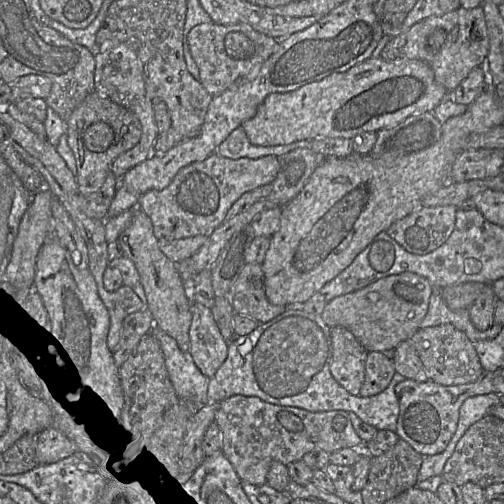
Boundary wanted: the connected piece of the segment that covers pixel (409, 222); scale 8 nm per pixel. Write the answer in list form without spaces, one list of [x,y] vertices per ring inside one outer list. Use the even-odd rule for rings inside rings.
[[[421,207],[394,222],[387,234],[406,251],[428,254],[443,245],[455,228],[458,207]]]

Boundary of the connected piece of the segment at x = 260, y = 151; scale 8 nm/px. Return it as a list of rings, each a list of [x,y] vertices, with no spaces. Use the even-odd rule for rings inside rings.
[[[240,126],[217,148],[216,154],[229,159],[258,159],[265,156],[281,157],[298,148],[308,148],[312,140],[301,140],[287,145],[256,146],[251,144],[245,130]]]

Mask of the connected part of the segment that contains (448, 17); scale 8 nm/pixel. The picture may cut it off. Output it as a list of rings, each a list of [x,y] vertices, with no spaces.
[[[459,7],[441,16],[432,16],[414,24],[406,32],[390,39],[380,53],[385,61],[416,59],[427,63],[434,73],[437,83],[451,93],[475,68],[486,64],[489,51],[489,35],[482,7],[467,10]]]

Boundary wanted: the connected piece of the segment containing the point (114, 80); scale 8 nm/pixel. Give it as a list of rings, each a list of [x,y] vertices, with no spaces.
[[[116,45],[110,48],[99,48],[95,50],[95,87],[102,94],[114,102],[132,111],[140,120],[142,135],[139,142],[130,150],[121,154],[113,163],[111,173],[118,179],[149,158],[153,152],[154,143],[158,137],[158,129],[154,117],[153,101],[146,93],[143,66],[134,49],[127,45]]]

